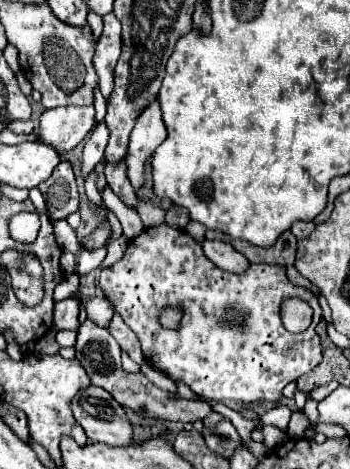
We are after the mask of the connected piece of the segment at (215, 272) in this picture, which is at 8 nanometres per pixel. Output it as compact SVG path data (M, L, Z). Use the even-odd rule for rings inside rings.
M167 223L145 229L139 237L131 239L127 251L121 261L101 271L99 287L105 297L113 303L115 311L121 315L125 325L137 335L143 355L149 365L167 373L173 379L179 379L191 387L205 401L237 401L237 403L253 403L253 401L279 401L281 389L299 379L301 375L313 371L321 363L321 341L315 333L317 323L321 321L321 307L317 297L303 289L295 287L281 265L265 265L251 263L243 273L229 273L219 269L215 263L207 261L201 245L191 239L183 229L169 227ZM287 297L305 299L315 311L313 323L303 333L285 331L279 315L281 301ZM167 305L181 305L183 319L177 331L163 329L157 323L157 313Z

